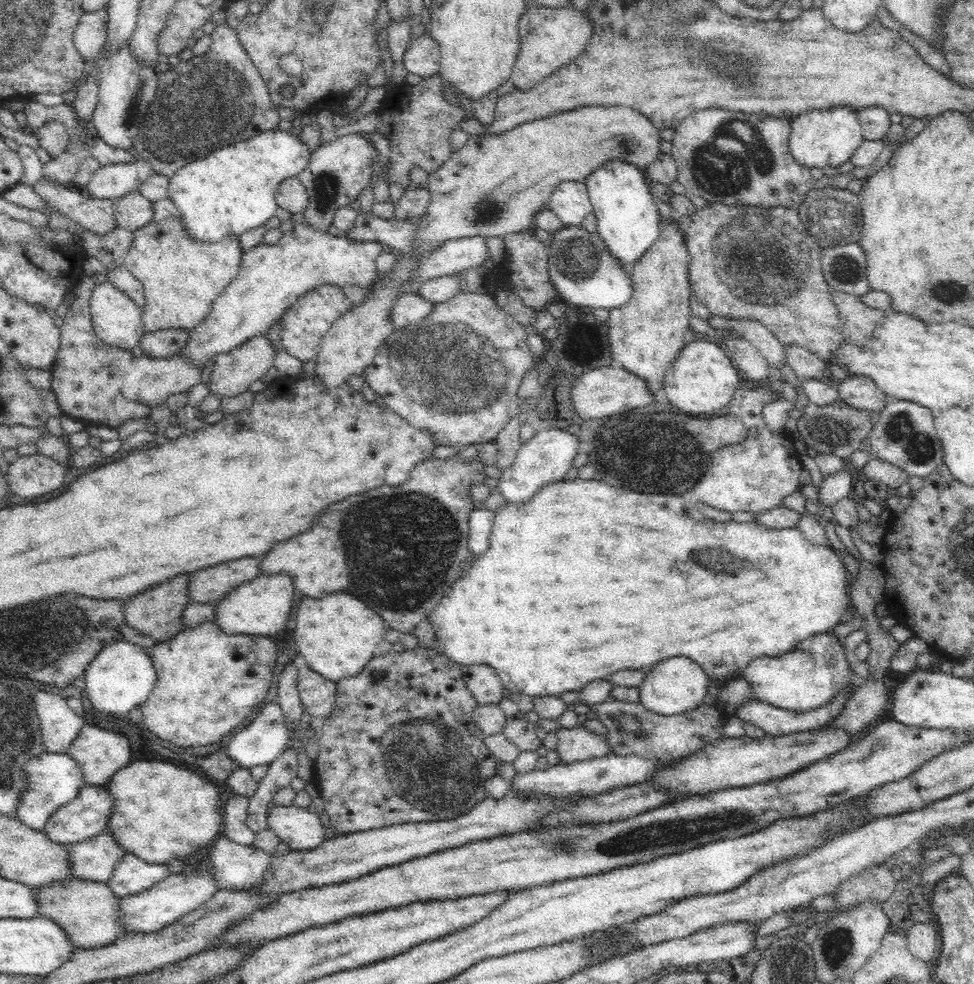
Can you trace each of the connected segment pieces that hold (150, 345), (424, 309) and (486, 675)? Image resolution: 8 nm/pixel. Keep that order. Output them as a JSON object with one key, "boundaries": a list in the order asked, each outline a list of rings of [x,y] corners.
{"boundaries":[[[[169,328],[148,332],[140,338],[138,346],[142,350],[142,355],[154,358],[168,358],[180,351],[184,344],[188,342],[190,330]]],[[[402,293],[390,312],[394,329],[403,329],[405,326],[423,322],[432,313],[435,305],[420,293]]],[[[486,664],[461,666],[467,689],[476,699],[478,705],[499,704],[502,697],[502,683],[494,668]]]]}

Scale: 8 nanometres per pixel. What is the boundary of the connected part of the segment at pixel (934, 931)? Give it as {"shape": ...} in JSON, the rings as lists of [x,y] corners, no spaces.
{"shape":[[[928,922],[914,924],[905,936],[908,951],[912,956],[931,965],[937,960],[940,948],[938,927],[935,922],[932,924]]]}

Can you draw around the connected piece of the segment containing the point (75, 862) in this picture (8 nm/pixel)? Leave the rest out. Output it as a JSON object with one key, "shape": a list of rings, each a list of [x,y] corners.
{"shape":[[[108,832],[72,843],[66,846],[66,849],[74,878],[104,884],[110,880],[116,863],[126,853]]]}

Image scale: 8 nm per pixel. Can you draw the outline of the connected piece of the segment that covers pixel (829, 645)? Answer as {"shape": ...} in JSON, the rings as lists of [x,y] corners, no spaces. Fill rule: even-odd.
{"shape":[[[828,631],[797,642],[792,650],[780,656],[759,656],[751,660],[752,662],[746,666],[746,669],[741,674],[750,683],[752,695],[754,695],[755,699],[768,702],[772,706],[784,710],[796,712],[814,710],[830,702],[838,691],[841,691],[844,687],[849,687],[853,683],[852,671],[849,669],[845,652],[841,641],[831,631]]]}

